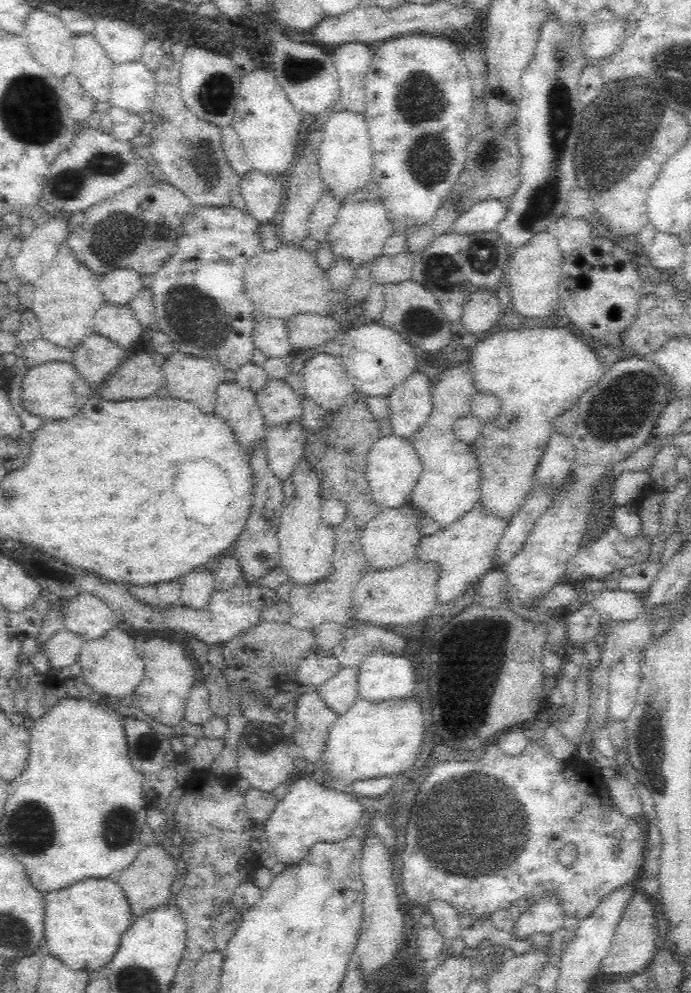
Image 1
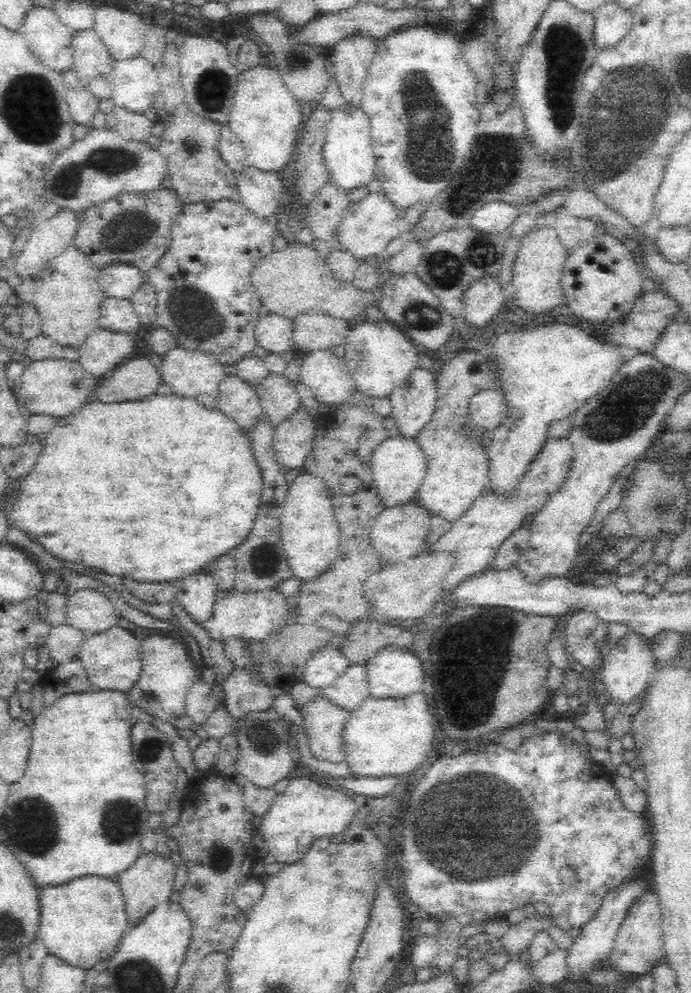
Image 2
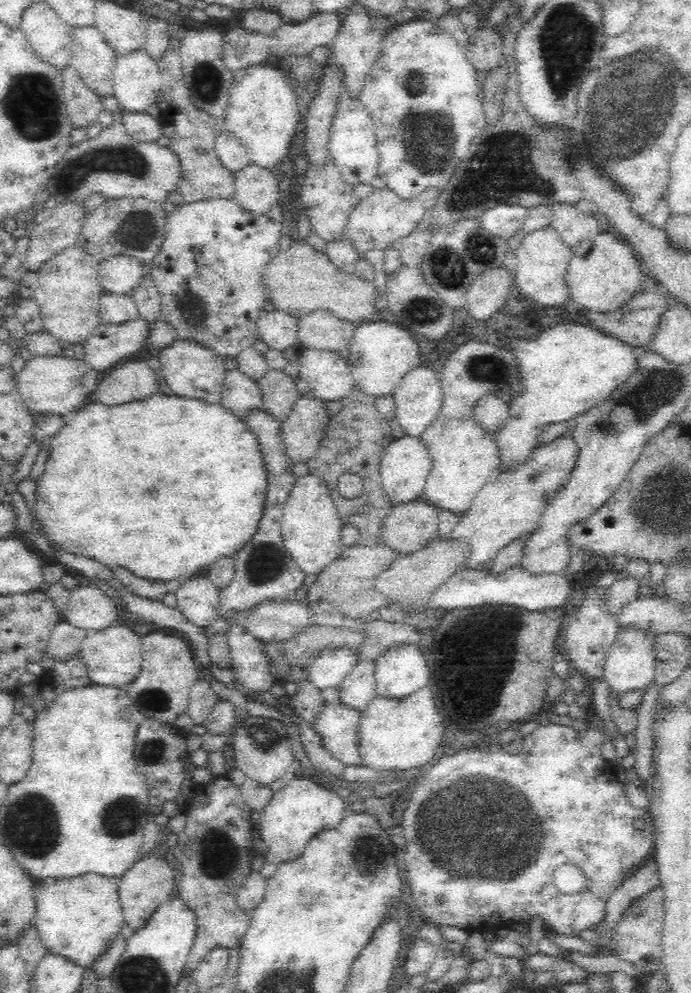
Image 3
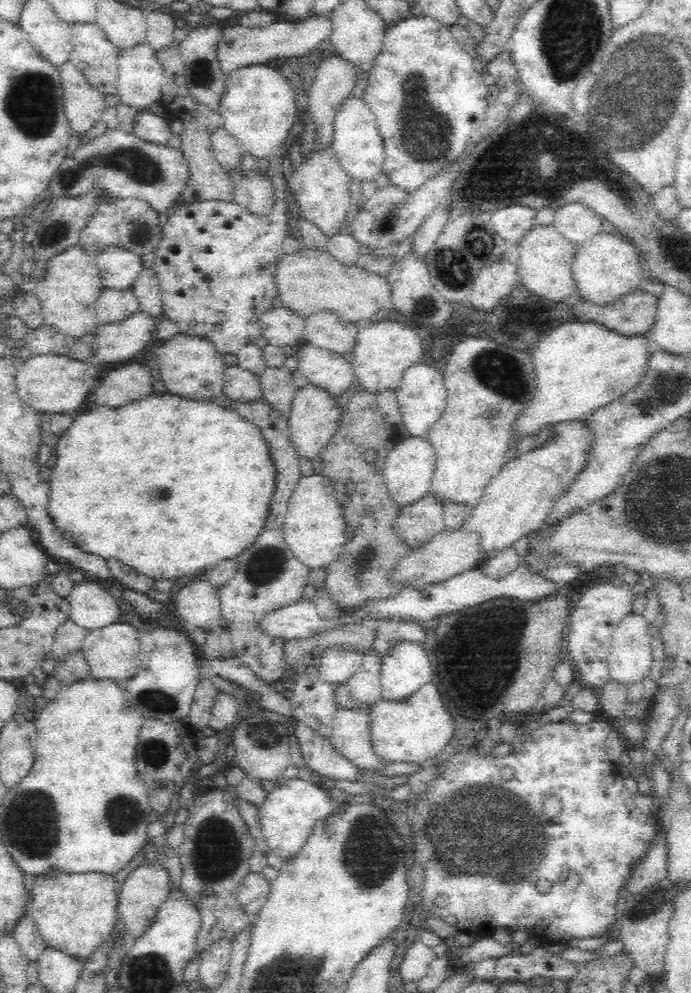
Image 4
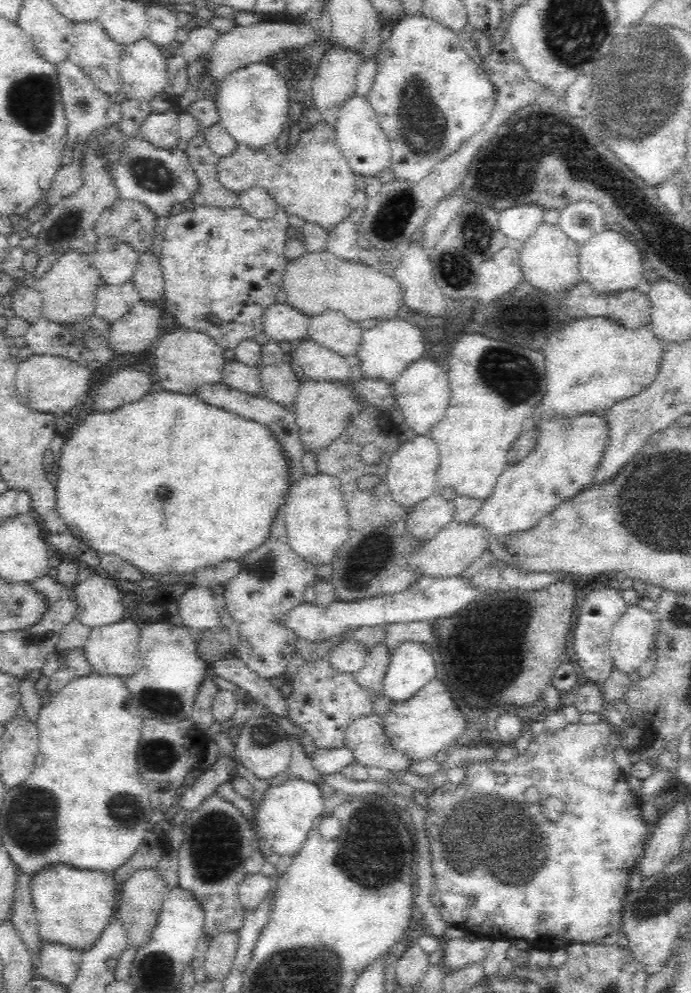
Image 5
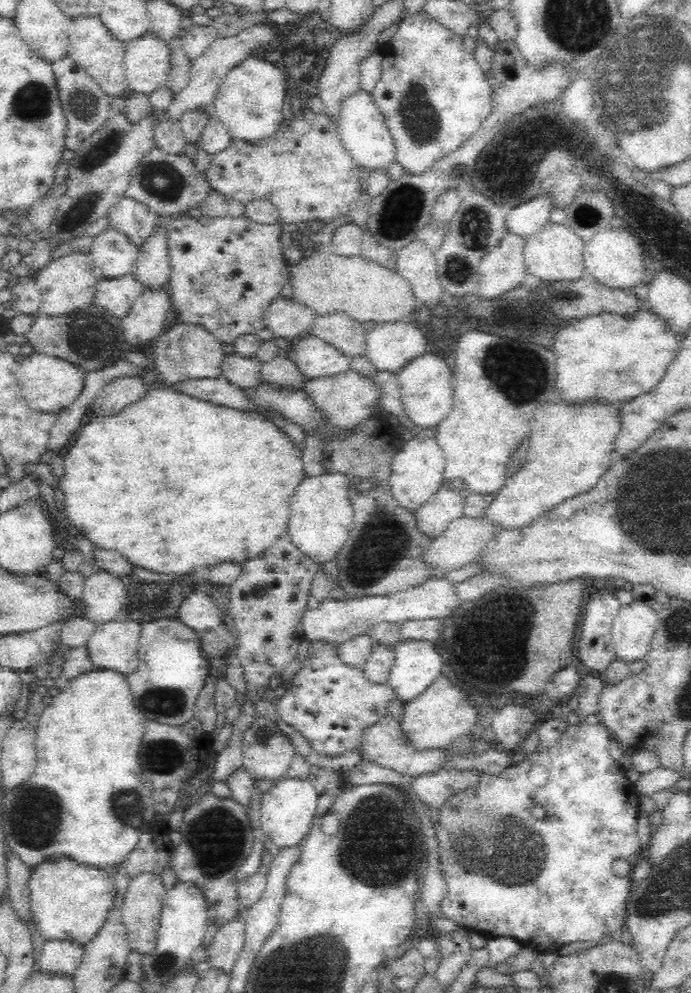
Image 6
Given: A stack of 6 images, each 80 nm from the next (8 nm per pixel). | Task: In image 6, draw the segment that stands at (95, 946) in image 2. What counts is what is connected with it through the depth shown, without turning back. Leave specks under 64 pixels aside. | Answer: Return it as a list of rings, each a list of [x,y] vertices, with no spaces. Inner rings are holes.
[[[58,859],[39,864],[31,870],[29,889],[33,922],[40,934],[48,940],[70,940],[85,945],[95,938],[106,922],[115,897],[115,884],[111,874],[96,867]]]

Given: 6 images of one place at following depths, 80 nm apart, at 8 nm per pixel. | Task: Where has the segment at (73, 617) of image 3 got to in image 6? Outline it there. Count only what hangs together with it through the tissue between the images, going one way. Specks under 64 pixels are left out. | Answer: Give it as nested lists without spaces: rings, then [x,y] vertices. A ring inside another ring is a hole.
[[[100,570],[85,578],[81,594],[80,617],[92,624],[116,622],[125,610],[123,582]]]

